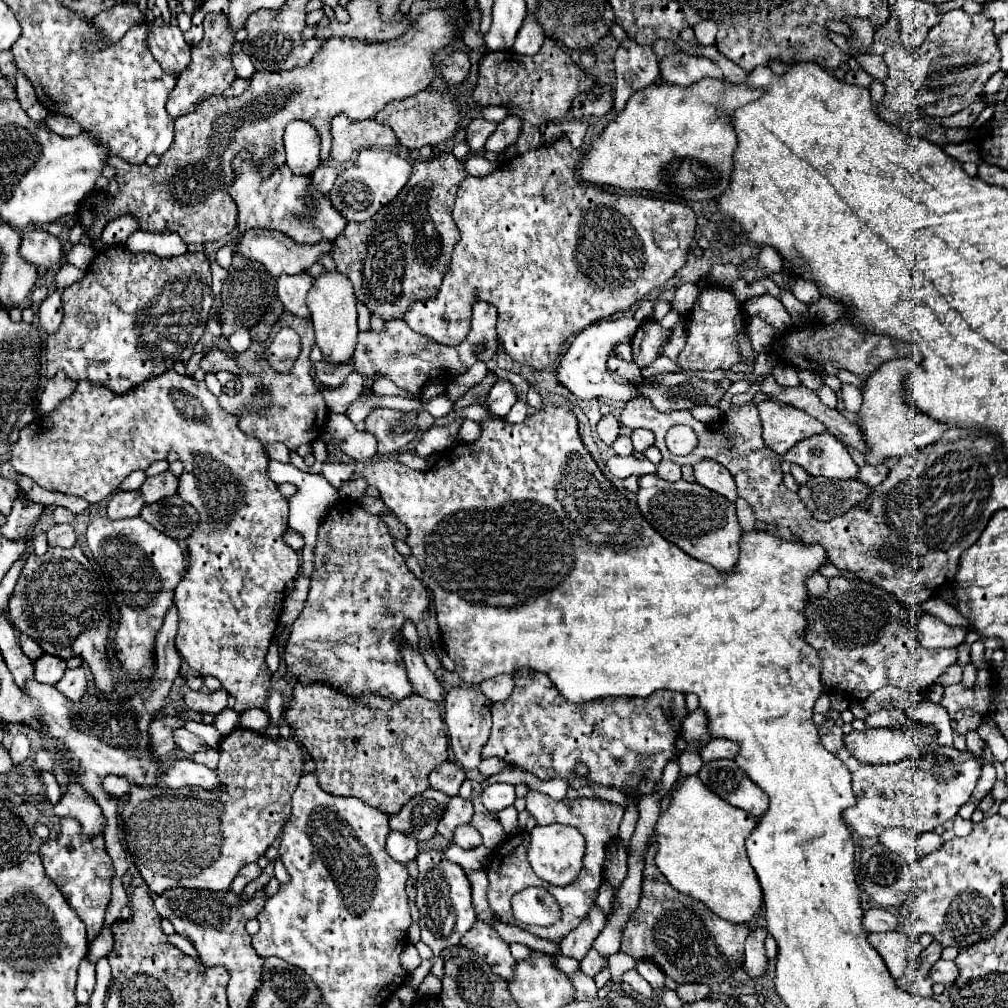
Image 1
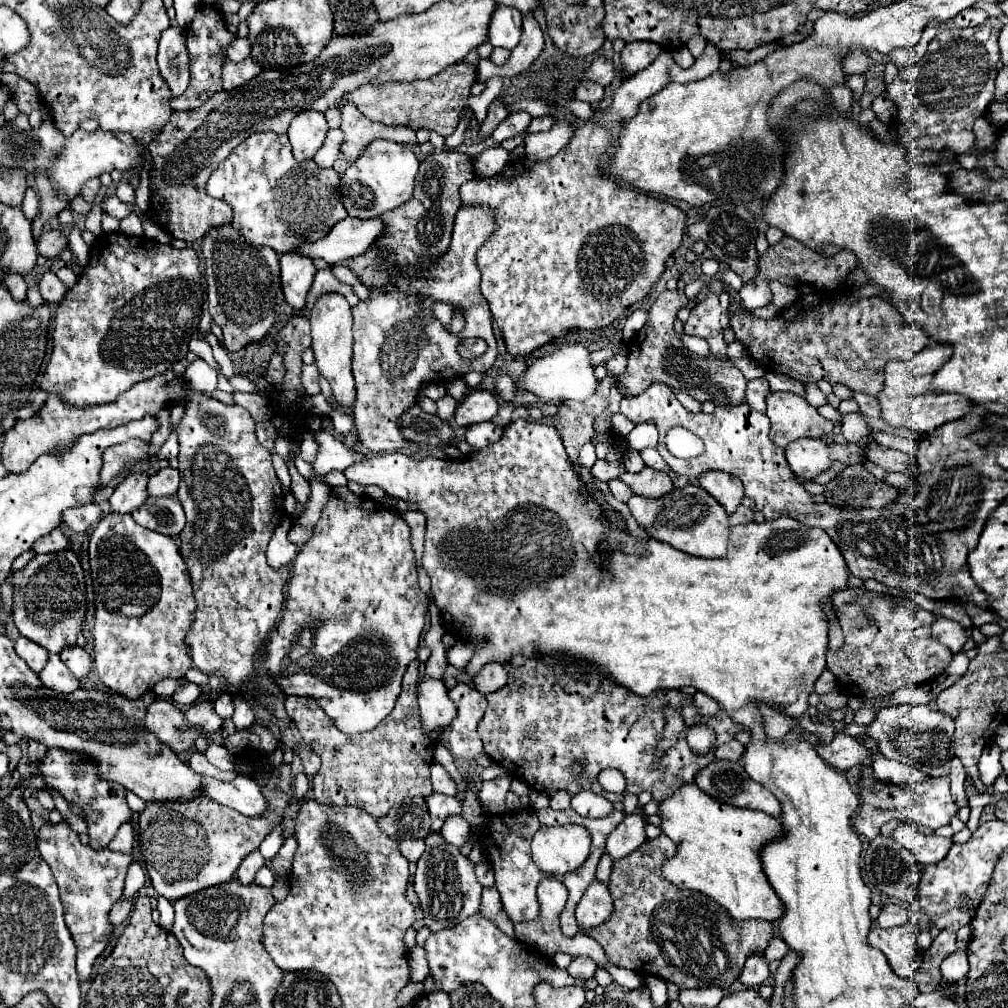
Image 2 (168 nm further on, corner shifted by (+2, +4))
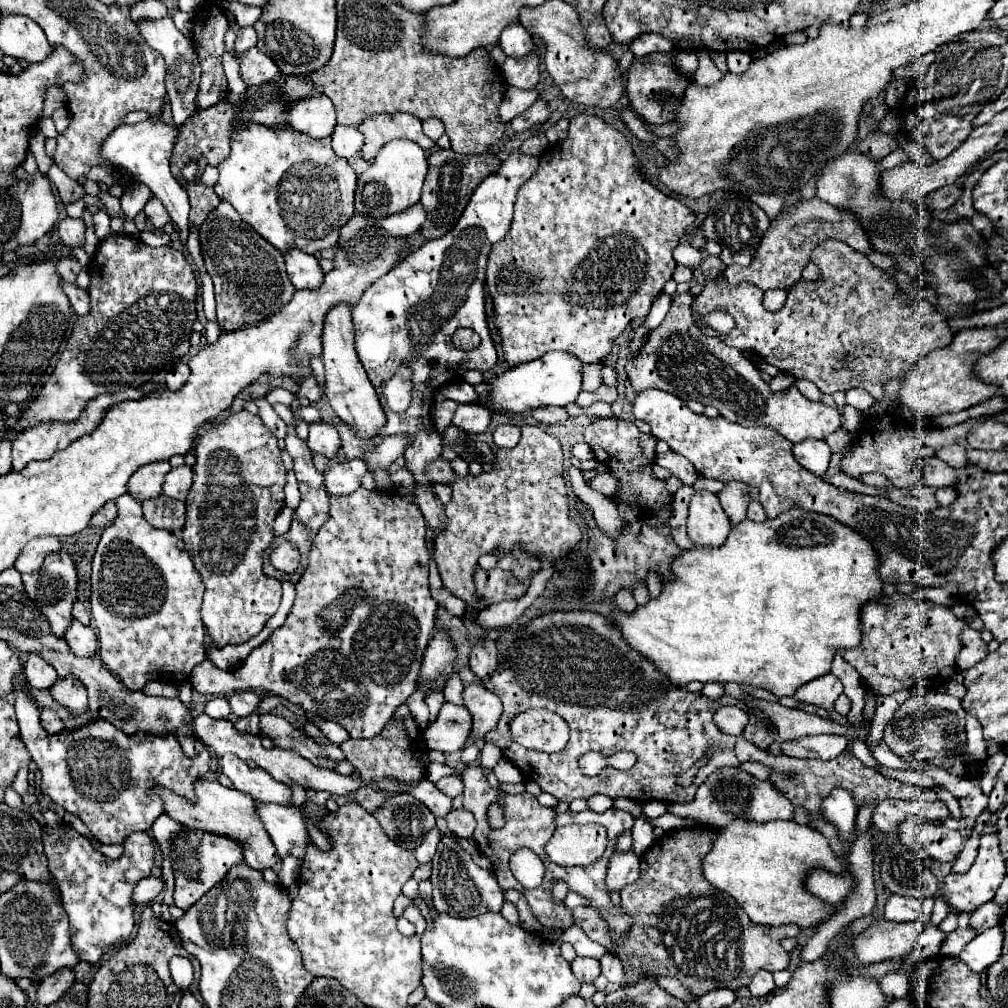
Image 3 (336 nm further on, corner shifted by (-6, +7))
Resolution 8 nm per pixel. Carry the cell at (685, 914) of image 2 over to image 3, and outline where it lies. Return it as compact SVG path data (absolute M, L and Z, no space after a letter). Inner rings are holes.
M693 826L693 828L671 830L653 842L653 846L641 856L639 880L621 890L621 906L631 916L633 924L619 942L611 940L607 932L607 922L593 906L579 906L573 910L575 924L593 942L599 942L601 946L607 948L607 952L611 952L623 962L631 982L637 982L639 978L647 978L647 976L675 976L693 996L701 996L717 988L739 990L743 986L749 986L751 978L761 968L769 972L787 968L789 954L783 950L781 938L797 936L799 926L789 924L789 926L771 928L771 926L755 924L749 920L745 910L729 894L707 884L701 874L701 858L711 850L713 840L715 840L713 828Z

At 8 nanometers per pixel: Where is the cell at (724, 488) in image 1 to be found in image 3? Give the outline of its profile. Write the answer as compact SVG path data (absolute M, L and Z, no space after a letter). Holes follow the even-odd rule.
M725 482L723 490L717 494L721 500L723 510L727 512L731 524L739 524L745 520L745 512L747 506L751 502L751 494L749 494L749 486L745 482Z

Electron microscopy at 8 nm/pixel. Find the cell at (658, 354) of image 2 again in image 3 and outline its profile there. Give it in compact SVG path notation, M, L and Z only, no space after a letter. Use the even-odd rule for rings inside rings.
M691 292L677 294L665 322L649 332L649 340L639 356L625 366L627 378L637 394L649 388L659 388L681 400L697 400L705 406L715 406L719 414L731 422L743 426L771 426L793 444L807 438L825 440L831 432L841 428L841 416L835 408L807 400L797 386L789 386L789 390L783 392L771 392L757 368L737 348L727 346L719 338L701 334L691 318L693 300L695 296Z

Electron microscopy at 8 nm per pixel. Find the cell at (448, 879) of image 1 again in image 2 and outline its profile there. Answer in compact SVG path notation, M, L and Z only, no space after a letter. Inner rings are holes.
M429 833L425 837L427 849L423 857L417 861L415 873L415 893L419 895L423 921L431 931L441 931L447 927L455 927L463 919L479 913L481 907L481 891L483 887L477 883L473 873L473 863L459 853L459 847L443 843L441 833Z

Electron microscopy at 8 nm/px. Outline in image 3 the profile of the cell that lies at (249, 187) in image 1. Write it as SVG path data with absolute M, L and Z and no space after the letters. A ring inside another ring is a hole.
M249 124L247 128L239 128L233 132L231 154L223 164L219 164L219 180L213 190L221 200L229 202L241 214L241 218L249 226L253 226L257 234L261 234L277 250L283 250L283 254L293 248L315 254L319 250L335 246L341 226L351 220L355 212L355 182L355 170L349 166L347 160L339 158L331 150L331 138L315 140L293 128L273 130L263 124Z

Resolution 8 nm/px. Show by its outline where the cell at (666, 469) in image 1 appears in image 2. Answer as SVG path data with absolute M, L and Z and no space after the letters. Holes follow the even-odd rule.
M645 467L639 473L627 473L625 471L623 475L619 475L619 479L627 487L631 487L633 495L641 495L647 499L659 499L673 489L673 481L665 473L655 471L651 467Z

